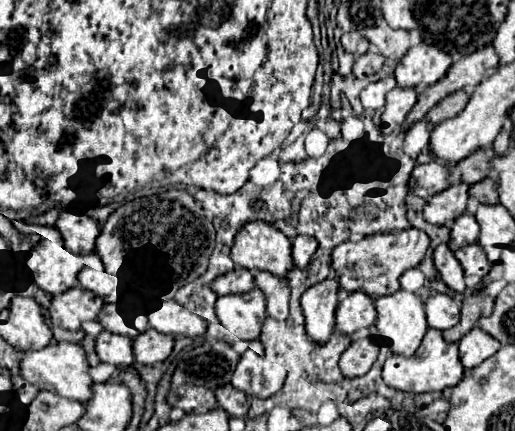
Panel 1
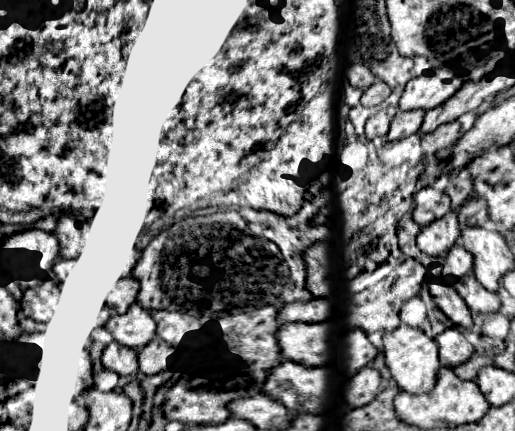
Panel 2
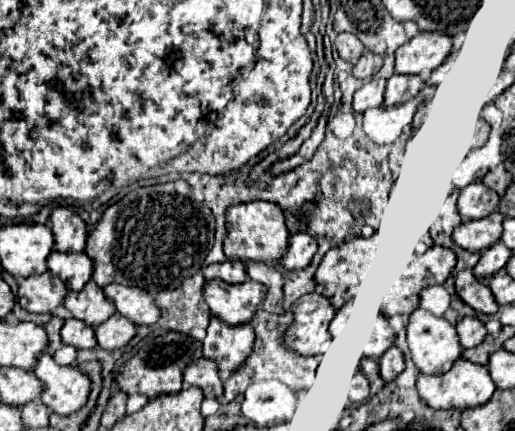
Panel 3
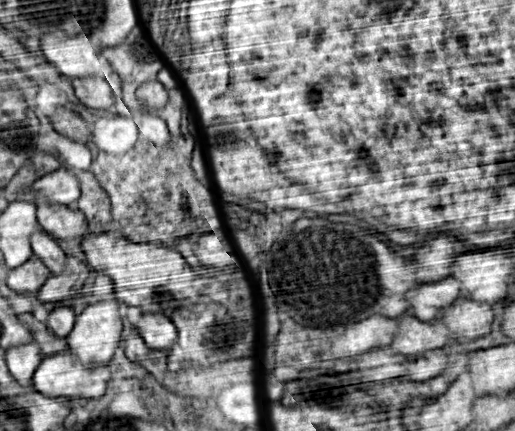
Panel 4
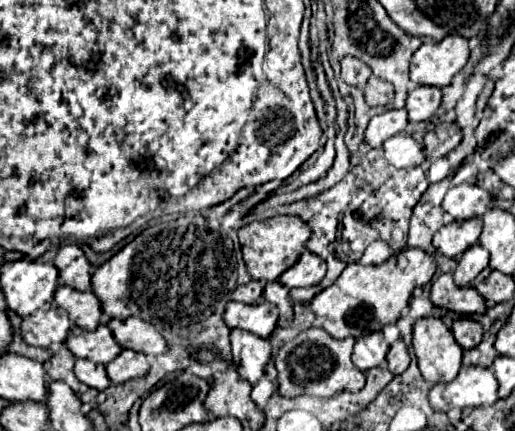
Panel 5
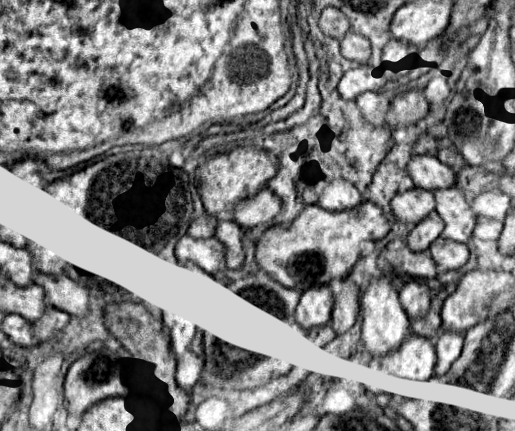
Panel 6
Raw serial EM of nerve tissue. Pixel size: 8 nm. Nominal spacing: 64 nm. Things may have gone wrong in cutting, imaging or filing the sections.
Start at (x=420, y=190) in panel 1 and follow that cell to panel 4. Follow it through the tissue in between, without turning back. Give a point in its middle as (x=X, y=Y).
(x=60, y=188)

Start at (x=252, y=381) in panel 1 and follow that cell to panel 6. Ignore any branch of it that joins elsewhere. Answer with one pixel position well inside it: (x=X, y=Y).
(x=182, y=327)

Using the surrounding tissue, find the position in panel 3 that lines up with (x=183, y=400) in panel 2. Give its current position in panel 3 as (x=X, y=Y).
(x=149, y=373)

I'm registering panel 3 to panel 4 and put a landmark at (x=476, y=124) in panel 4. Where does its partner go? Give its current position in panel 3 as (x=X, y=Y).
(x=15, y=88)

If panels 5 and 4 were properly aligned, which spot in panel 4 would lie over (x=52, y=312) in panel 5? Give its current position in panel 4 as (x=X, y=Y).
(x=469, y=301)

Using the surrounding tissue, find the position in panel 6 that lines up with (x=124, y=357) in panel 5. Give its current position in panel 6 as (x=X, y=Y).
(x=57, y=319)

